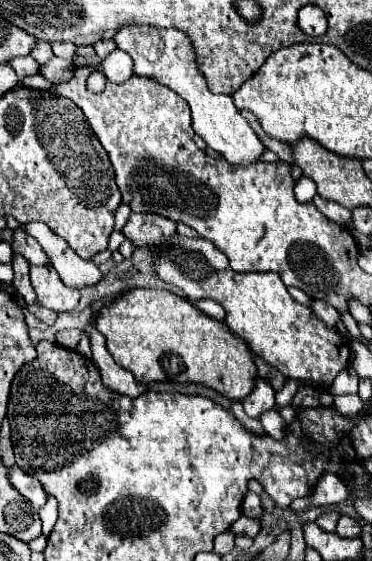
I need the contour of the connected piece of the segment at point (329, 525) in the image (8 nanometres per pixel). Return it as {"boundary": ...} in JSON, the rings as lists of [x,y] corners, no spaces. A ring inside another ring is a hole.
{"boundary":[[[330,512],[330,514],[324,514],[316,520],[316,524],[322,528],[322,530],[336,530],[336,522],[338,522],[338,512]]]}

